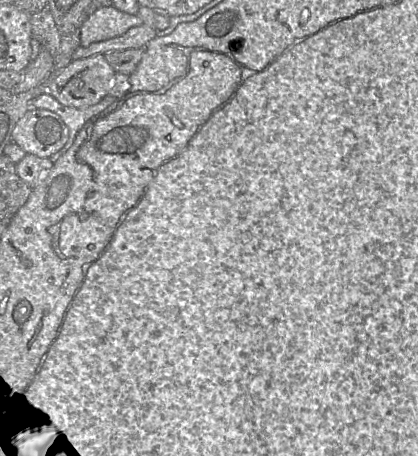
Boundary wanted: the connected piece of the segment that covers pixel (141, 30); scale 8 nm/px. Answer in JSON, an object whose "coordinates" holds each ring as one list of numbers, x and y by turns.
{"coordinates":[[142,23,127,30,124,34,88,46,79,46,73,53,73,59,80,59,94,54,105,54,109,51,124,50,127,48,144,48,153,39,157,32,151,26]]}

